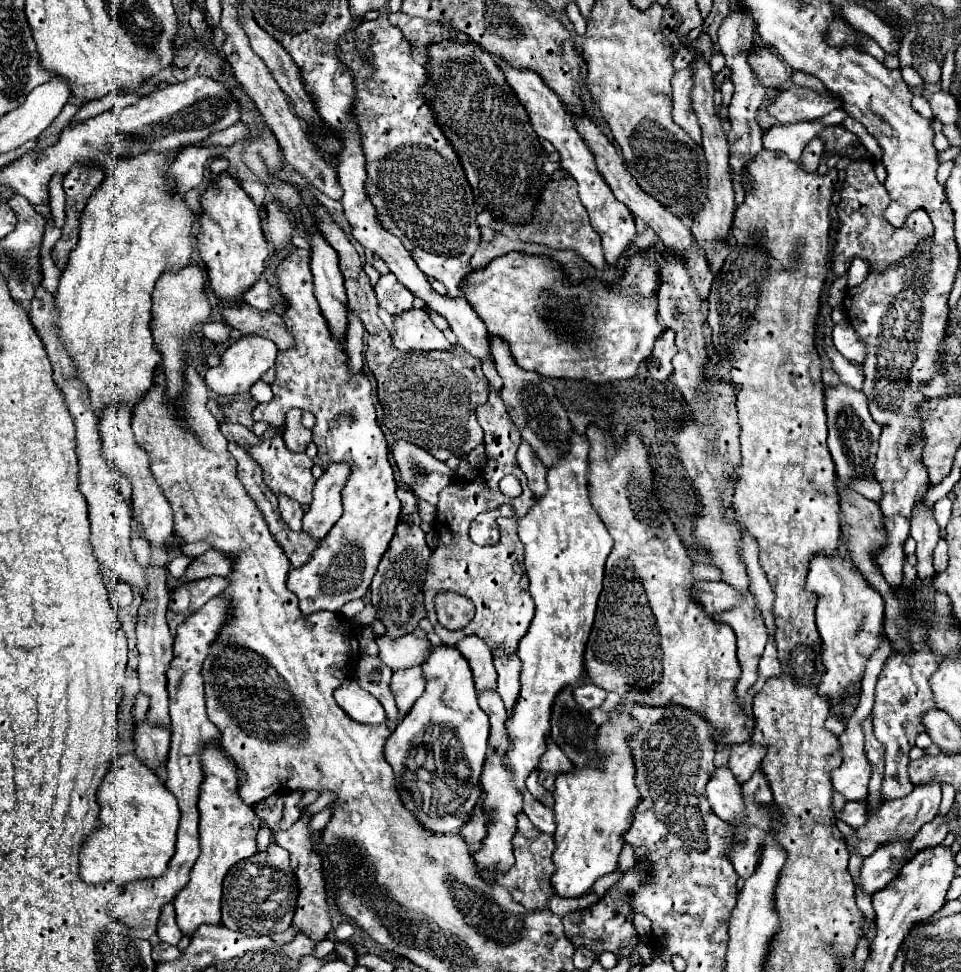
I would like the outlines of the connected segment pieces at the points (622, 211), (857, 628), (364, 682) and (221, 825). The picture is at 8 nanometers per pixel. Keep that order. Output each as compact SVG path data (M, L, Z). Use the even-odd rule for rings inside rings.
M500 61L498 65L502 67L510 87L516 91L520 103L528 109L528 115L530 115L530 121L532 121L536 133L542 139L552 141L552 145L556 147L556 151L562 157L562 169L568 171L578 181L578 193L580 193L580 199L582 199L582 203L590 215L590 223L602 237L606 261L610 267L616 267L620 255L632 245L634 235L636 235L636 223L634 223L634 217L630 215L630 209L616 199L616 195L612 193L608 183L602 179L600 171L596 169L596 161L594 161L592 151L588 149L584 139L578 135L578 131L574 131L576 127L574 127L572 115L566 111L560 97L542 81L542 77L532 73L532 71L514 69L504 61Z
M818 555L810 561L806 589L818 593L820 597L816 605L816 625L822 637L822 661L826 665L826 675L822 677L818 691L828 703L830 713L846 725L862 695L860 691L850 693L850 685L864 679L868 659L884 641L884 599L860 573L852 571L852 563L840 559L838 555Z
M360 657L354 671L354 679L358 681L358 685L382 703L388 723L396 723L400 719L400 713L390 689L390 677L392 671L378 657Z
M216 745L204 747L202 767L204 767L204 783L200 787L200 857L196 859L190 875L188 887L184 887L176 899L176 923L180 931L188 937L194 937L196 929L204 923L216 925L220 923L220 903L222 903L222 881L228 869L240 859L248 859L256 853L256 835L260 829L260 819L256 813L244 805L238 795L238 779L234 763L222 755Z

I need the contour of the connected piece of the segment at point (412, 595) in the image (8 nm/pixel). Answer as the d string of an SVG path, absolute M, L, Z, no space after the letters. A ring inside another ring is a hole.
M400 487L396 491L398 499L402 501L402 513L400 521L396 527L396 533L390 541L388 551L384 553L378 571L372 579L370 585L370 595L372 595L372 605L376 607L378 619L386 627L386 637L388 639L400 639L406 633L414 631L418 623L426 617L424 611L424 579L426 579L426 567L430 559L430 547L426 545L424 531L420 529L420 515L418 515L418 499L406 489Z

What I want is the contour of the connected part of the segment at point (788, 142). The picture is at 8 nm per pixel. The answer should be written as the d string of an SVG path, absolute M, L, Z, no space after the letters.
M842 109L832 111L828 117L820 117L816 121L796 123L796 125L772 125L764 131L764 147L782 151L790 159L800 159L804 147L818 135L822 129L830 125L840 125L848 115Z

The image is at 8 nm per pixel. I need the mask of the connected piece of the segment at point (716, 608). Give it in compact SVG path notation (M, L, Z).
M698 581L694 585L694 597L700 601L704 611L710 615L716 615L720 611L728 611L736 603L742 603L740 593L736 593L734 587L728 587L724 581L720 581L720 583Z

